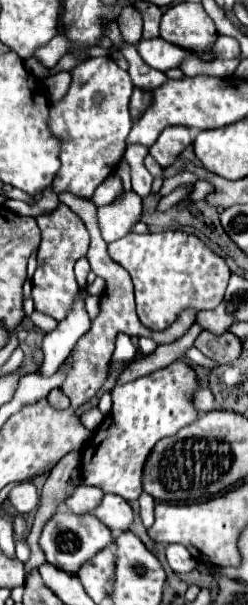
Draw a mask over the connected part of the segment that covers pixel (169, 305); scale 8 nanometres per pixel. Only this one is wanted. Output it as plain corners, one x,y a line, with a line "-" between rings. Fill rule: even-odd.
183,231
163,233
129,233
119,241
109,243
109,257
119,263
133,279
137,315
145,327
163,331
185,307
215,309
229,283
229,267
223,257
215,255
195,235

